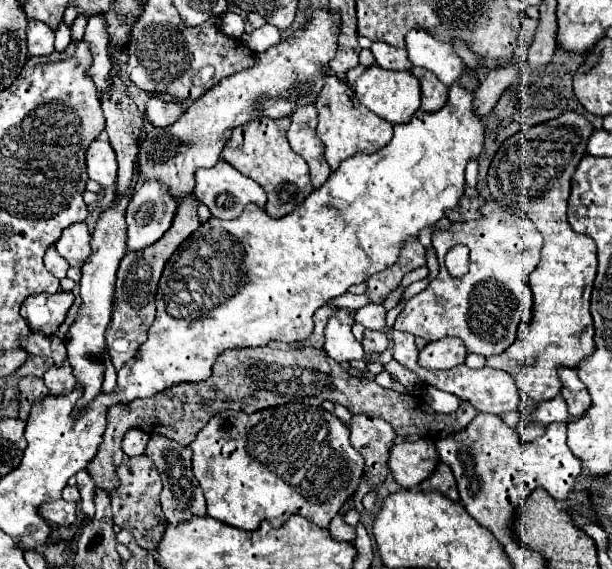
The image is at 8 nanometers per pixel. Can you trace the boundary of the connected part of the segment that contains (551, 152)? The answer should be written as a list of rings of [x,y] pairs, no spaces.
[[[562,112],[558,118],[520,132],[520,140],[504,140],[488,170],[492,198],[516,216],[530,218],[544,236],[542,258],[532,272],[534,318],[530,330],[512,348],[486,358],[486,366],[514,374],[520,394],[532,402],[554,398],[560,392],[556,368],[576,368],[594,348],[590,294],[596,276],[596,244],[586,234],[574,232],[566,218],[570,180],[586,154],[592,132],[592,124],[582,114]]]

